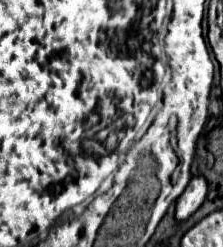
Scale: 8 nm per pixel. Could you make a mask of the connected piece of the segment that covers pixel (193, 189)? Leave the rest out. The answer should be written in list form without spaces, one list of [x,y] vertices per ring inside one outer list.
[[[193,176],[183,194],[177,198],[177,220],[187,220],[205,200],[207,196],[207,180],[203,176]]]

